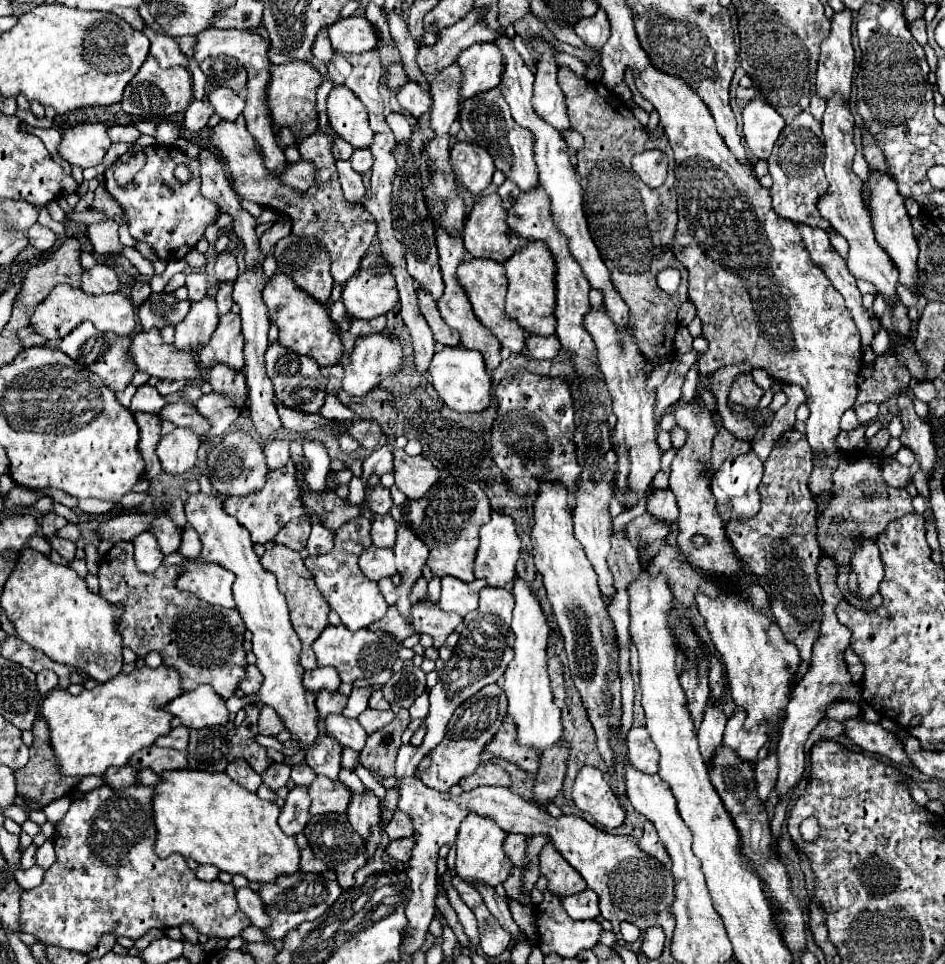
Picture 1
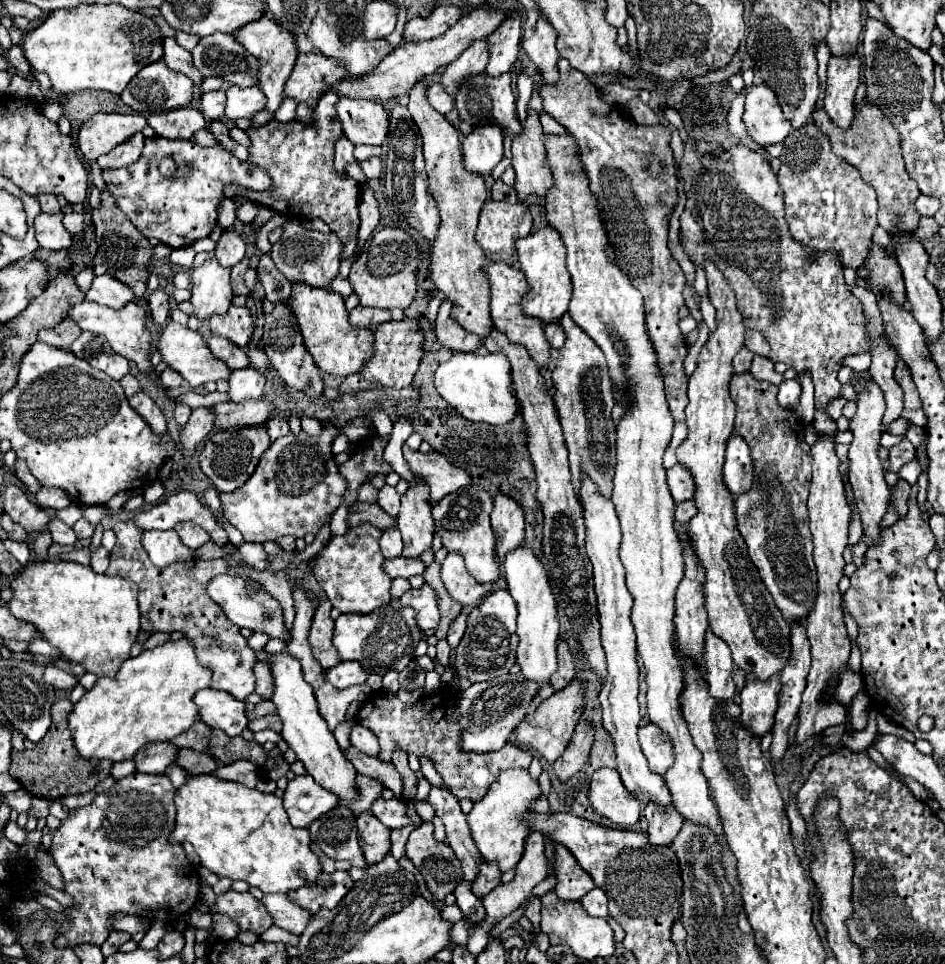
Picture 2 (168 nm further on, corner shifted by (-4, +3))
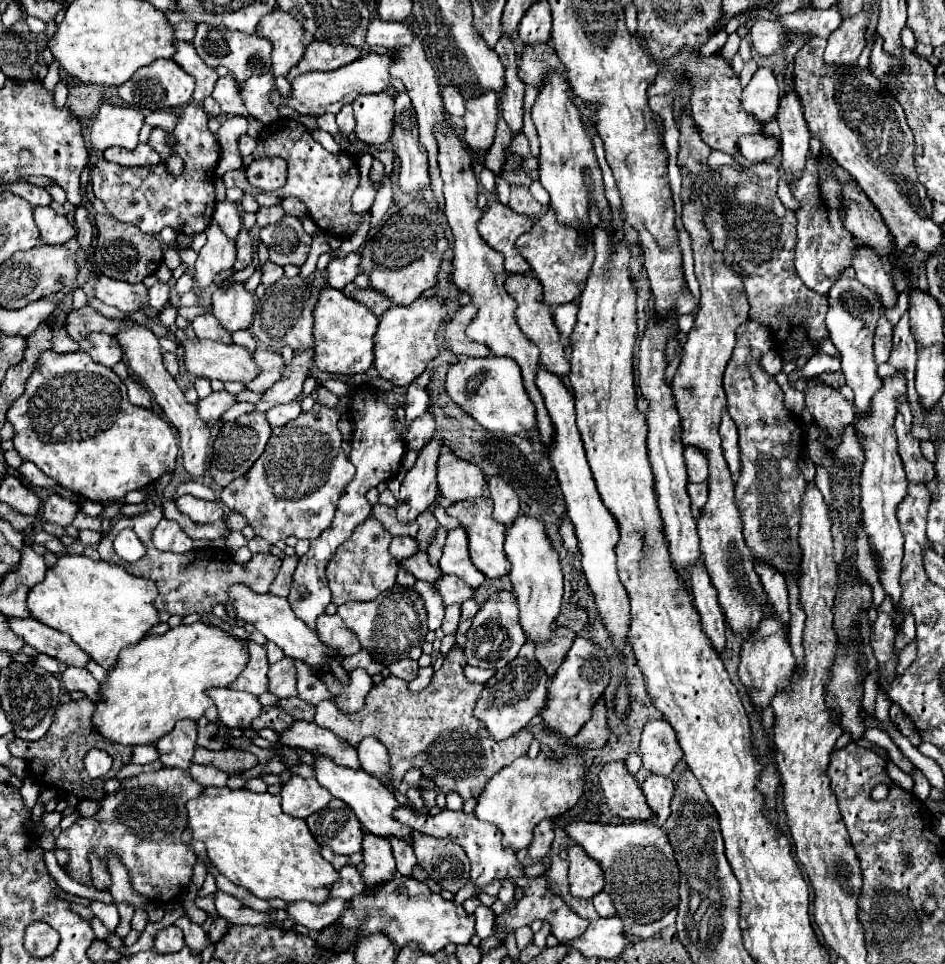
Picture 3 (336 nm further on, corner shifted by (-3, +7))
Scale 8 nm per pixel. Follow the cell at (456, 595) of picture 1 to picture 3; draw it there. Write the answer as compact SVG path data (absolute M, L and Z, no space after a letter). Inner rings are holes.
M455 527L447 533L443 557L439 559L439 569L443 571L443 575L461 577L473 589L481 587L481 583L485 581L485 575L471 563L465 527Z

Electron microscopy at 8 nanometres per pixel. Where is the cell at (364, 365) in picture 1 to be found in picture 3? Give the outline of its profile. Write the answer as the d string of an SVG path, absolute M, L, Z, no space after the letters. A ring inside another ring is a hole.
M437 295L419 297L407 307L391 307L379 317L379 329L375 333L375 369L379 377L391 381L393 385L411 385L427 367L431 359L439 355L437 331L447 317L445 301Z

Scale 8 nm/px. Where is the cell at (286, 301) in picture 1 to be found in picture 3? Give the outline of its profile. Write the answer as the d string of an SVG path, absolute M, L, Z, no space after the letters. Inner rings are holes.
M323 289L315 307L315 365L321 371L337 375L365 373L369 367L373 367L373 335L377 331L377 323L379 319L371 315L363 303L345 297L339 289Z

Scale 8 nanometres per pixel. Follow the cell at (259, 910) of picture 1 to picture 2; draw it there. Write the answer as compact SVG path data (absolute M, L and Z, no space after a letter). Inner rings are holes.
M284 893L264 895L262 903L264 903L266 911L272 915L274 925L280 927L280 929L290 931L294 935L300 935L304 931L304 927L308 925L308 919L312 917L312 913L294 905Z

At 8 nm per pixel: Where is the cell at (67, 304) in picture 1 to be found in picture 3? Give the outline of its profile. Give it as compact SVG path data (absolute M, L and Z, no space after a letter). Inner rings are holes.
M135 323L133 327L121 331L119 335L113 335L113 339L123 347L123 353L127 357L127 363L131 367L131 371L145 383L145 387L153 393L155 401L161 405L163 413L167 415L169 423L177 429L179 435L179 449L183 453L183 463L185 463L185 471L193 477L193 479L201 479L207 471L207 449L209 449L209 439L211 439L211 431L209 431L209 423L203 423L203 419L199 419L199 413L195 411L193 403L187 403L183 391L179 389L177 381L167 373L167 369L163 367L161 361L161 345L159 339L145 327Z

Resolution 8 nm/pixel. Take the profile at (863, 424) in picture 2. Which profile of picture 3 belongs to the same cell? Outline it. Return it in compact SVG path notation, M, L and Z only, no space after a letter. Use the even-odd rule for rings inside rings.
M839 279L829 291L829 311L825 317L825 327L831 343L841 355L841 371L845 373L847 385L855 393L853 403L859 407L857 419L869 409L869 401L881 385L881 379L877 375L877 363L873 359L873 333L881 311L883 305L879 303L879 295L875 295L875 291L867 291L867 287L863 287L863 283L859 283L857 279Z

